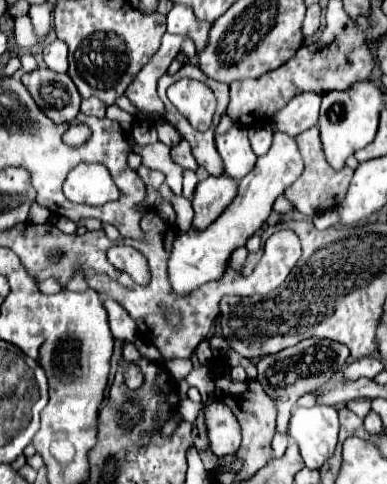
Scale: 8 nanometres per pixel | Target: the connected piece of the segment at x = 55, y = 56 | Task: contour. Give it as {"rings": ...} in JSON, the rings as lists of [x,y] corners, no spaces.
{"rings":[[[53,40],[43,48],[43,60],[47,68],[55,72],[67,72],[67,44],[61,40]]]}

